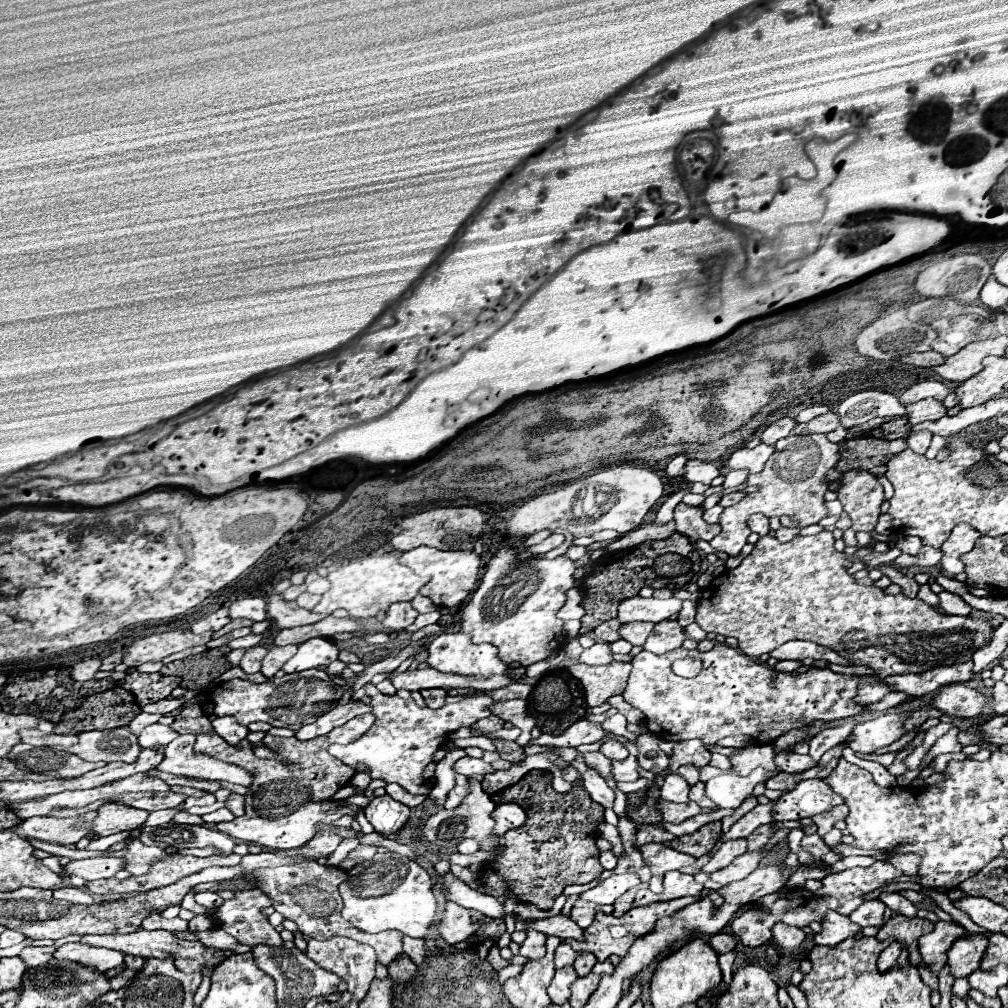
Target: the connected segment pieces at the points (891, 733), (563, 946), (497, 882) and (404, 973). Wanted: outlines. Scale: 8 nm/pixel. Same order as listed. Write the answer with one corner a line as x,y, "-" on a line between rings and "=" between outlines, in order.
903,712
903,714
883,714
875,720
857,724
853,728
853,740
849,742
849,748
855,752
875,752
883,746
893,744
899,740
905,732
901,728
905,726
905,720
913,712
=
561,942
555,952
555,968
563,968
567,964
573,964
573,960
575,960
575,950
567,942
=
531,770
515,786
503,792
497,792
491,798
497,802
515,802
527,814
527,820
521,828
511,830
503,836
503,842
501,842
503,852
493,862
483,866
483,882
487,886
487,894
501,900
501,904
505,904
507,898
517,896
519,902
535,904
539,910
551,910
555,898
563,894
565,886
587,884
601,876
603,868
599,864
599,848
595,844
595,838
597,838
597,826
604,822
604,808
589,798
583,786
573,786
571,792
559,794
551,786
549,772
=
401,954
401,956
397,956
397,960
393,960
393,964
387,970
391,970
389,976
393,982
403,984
403,982
409,982
413,978
417,966
405,954

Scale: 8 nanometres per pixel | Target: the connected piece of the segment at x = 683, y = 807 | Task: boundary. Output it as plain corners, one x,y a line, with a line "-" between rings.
657,802
657,810
661,812
661,822
663,824
679,824
691,816
697,816
701,812
705,812
705,808
701,808
695,802
687,802
687,804
669,804
669,802

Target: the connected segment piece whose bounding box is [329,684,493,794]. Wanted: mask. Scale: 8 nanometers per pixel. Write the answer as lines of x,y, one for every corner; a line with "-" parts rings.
367,684
365,690
371,696
373,714
377,716
375,726
369,732
365,732
359,740
347,746
331,744
329,754
353,768
357,768
359,764
365,764
369,766
371,778
383,778
387,782
397,782
411,794
431,792
423,784
423,770
433,760
433,752
441,748
441,744
447,740
447,736
453,730
461,726
471,726
473,722
491,716
487,706
493,704
489,696
479,696
479,698
465,698
455,704
445,704
439,710
431,710
427,706
423,708
417,706
411,698
403,700
399,696
385,696
373,684

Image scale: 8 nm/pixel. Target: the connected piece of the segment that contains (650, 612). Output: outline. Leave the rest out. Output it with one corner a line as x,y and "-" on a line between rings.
625,598
618,606
617,619
621,623
632,621
661,622
667,618
673,618
681,610
679,598
669,600
657,600
657,598

